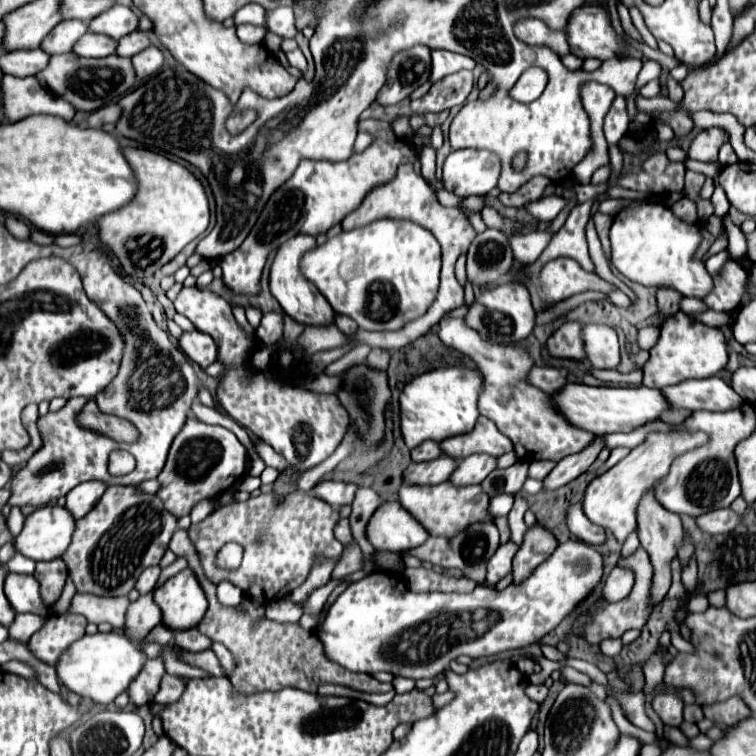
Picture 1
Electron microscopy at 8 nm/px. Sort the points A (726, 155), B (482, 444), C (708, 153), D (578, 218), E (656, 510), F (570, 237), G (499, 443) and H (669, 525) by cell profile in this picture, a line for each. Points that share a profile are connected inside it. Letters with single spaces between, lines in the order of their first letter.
A
B G
C
D F
E H

